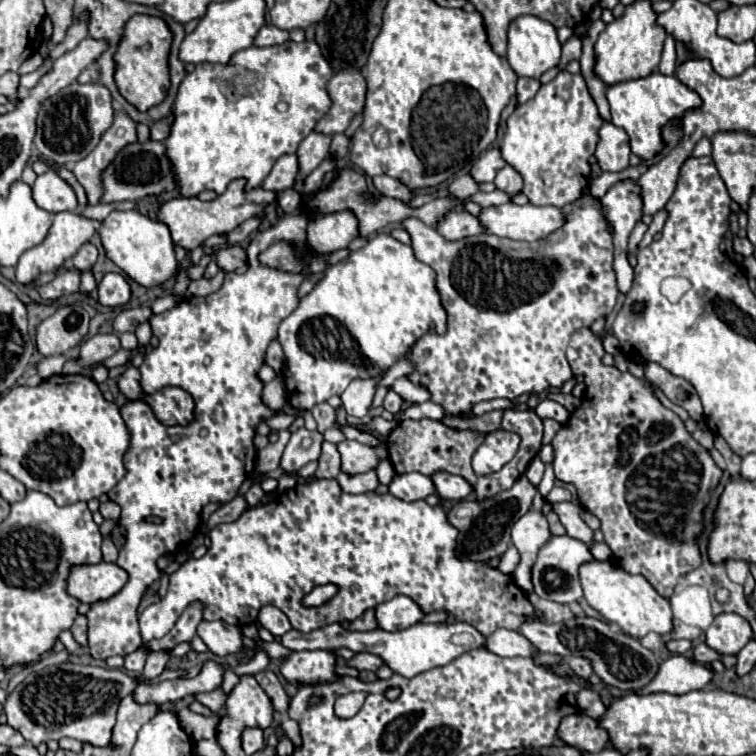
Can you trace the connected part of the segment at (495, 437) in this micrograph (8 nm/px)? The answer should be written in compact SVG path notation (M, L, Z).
M497 430L485 436L483 444L473 456L473 470L475 474L491 474L497 472L503 464L507 464L519 448L519 436Z

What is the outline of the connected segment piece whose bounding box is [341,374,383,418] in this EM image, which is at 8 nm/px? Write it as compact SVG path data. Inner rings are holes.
M383 374L373 376L371 380L361 380L359 378L359 380L353 380L349 384L349 388L341 394L343 408L347 410L349 416L363 418L367 414L367 410L371 408L371 402L373 402L373 396L375 396L375 390L377 390L381 378L383 378Z

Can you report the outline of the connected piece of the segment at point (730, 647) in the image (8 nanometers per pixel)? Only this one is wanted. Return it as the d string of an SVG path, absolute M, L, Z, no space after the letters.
M719 614L713 624L705 630L707 646L719 654L737 654L753 636L751 626L739 614Z

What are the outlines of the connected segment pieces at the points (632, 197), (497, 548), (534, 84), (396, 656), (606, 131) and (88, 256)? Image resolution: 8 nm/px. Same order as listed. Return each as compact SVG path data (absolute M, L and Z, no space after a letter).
M621 180L613 184L601 198L603 218L613 230L615 244L615 276L619 290L629 292L633 284L633 268L627 262L627 238L633 226L641 220L641 192L635 180Z
M521 476L511 490L499 492L493 498L481 500L481 502L471 502L471 500L463 500L459 504L455 504L449 514L447 520L451 526L455 526L459 530L457 536L457 546L455 546L455 554L461 560L473 560L473 562L483 562L489 566L497 566L503 552L509 548L511 544L511 526L515 524L515 520L519 516L526 514L531 508L537 488L533 486L525 476Z
M521 76L517 80L517 102L523 104L527 100L531 100L539 90L539 80L531 80L531 78L525 78Z
M419 622L411 628L399 630L399 632L387 632L387 630L371 630L371 632L349 632L341 624L329 624L325 628L313 630L309 634L303 634L299 630L289 630L287 634L281 636L279 640L287 650L337 650L337 648L349 648L353 652L371 652L381 656L387 666L405 676L413 678L419 672L431 670L435 666L445 666L457 656L481 648L485 644L485 638L481 632L477 632L471 624L467 622L443 622L443 624L427 624Z
M603 122L599 128L599 144L595 150L595 158L603 172L621 172L629 166L629 136L623 128Z
M85 242L79 250L77 250L77 254L73 256L73 266L77 268L77 270L87 270L87 268L91 268L93 264L97 262L97 248L93 246L93 244L89 244L89 242Z

